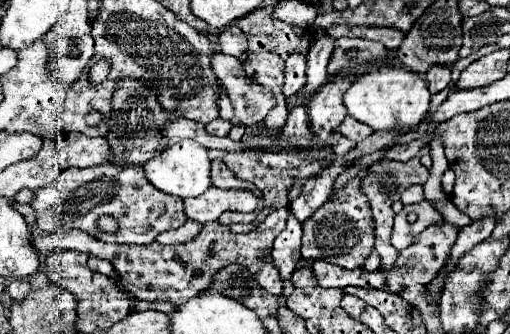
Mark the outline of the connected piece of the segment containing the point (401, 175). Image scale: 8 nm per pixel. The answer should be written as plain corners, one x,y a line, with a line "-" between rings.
418,157
406,161
406,163
400,163
400,161
386,161
386,159
380,159
376,165
368,167
368,175
364,177
362,181
362,191
366,191
368,199
370,199
370,205
372,205
372,213
374,213
375,224
375,244
374,249
380,253
382,257
382,267
390,269
398,257
398,251
394,251
394,247
390,245
390,233
392,233
392,221
394,221
394,211
392,211
392,203
400,199
402,191
408,189
410,185
414,183
420,183
424,185
426,179
428,179
428,169
420,163

